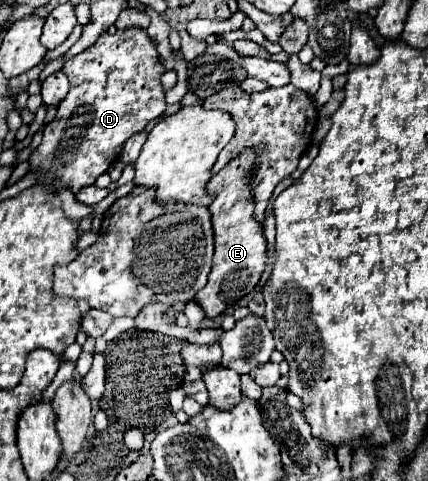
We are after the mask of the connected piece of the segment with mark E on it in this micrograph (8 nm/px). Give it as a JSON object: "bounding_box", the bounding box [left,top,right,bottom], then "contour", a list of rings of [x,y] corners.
{"bounding_box":[194,151,266,319],"contour":[[[246,151],[240,159],[234,159],[228,167],[224,167],[218,175],[210,179],[206,185],[208,193],[214,197],[210,203],[212,213],[212,229],[214,229],[214,263],[210,271],[210,279],[206,287],[202,287],[194,301],[202,307],[208,319],[220,317],[228,307],[232,307],[242,295],[252,291],[264,271],[266,265],[266,239],[262,235],[262,225],[254,221],[254,203],[250,199],[250,171],[254,165],[254,153]]]}

